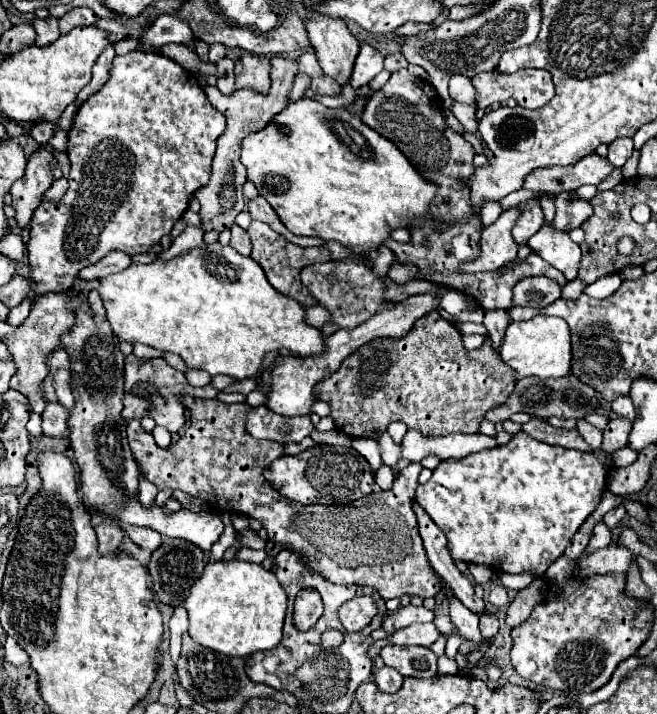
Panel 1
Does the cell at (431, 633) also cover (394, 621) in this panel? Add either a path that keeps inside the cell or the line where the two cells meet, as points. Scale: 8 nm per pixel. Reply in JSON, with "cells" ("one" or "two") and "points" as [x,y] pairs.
{"cells":"two","points":[[388,637],[391,637],[396,631],[402,630],[407,626],[411,626],[411,624],[429,623],[433,621]]}

